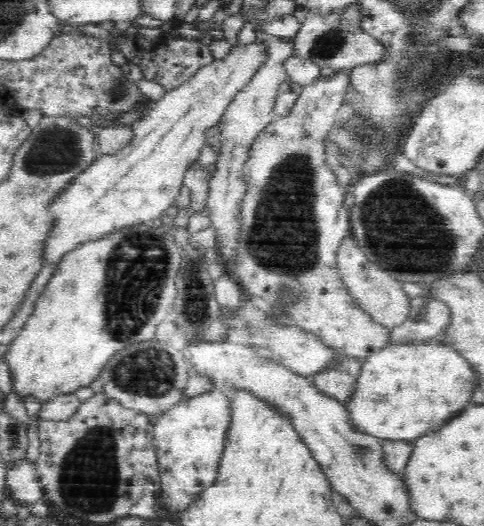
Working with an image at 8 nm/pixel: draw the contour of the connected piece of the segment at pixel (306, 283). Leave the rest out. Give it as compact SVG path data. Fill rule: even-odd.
M335 71L335 72L334 72L334 74L333 74L333 75L332 75L332 76L328 76L328 77L325 77L325 76L321 76L321 77L320 77L320 79L318 79L318 81L315 81L315 82L314 82L314 83L311 83L311 84L308 84L308 85L306 85L306 86L303 86L303 89L302 89L302 91L301 91L301 93L300 93L300 94L299 94L299 96L298 96L298 99L297 99L297 101L296 101L296 102L295 102L295 104L294 104L294 106L293 106L293 107L292 107L292 109L291 109L291 110L290 110L290 113L289 113L289 114L288 114L288 115L287 115L287 116L286 116L286 117L275 117L275 118L274 118L274 119L273 119L273 120L272 120L272 121L271 121L271 123L270 123L270 124L269 124L269 125L268 125L268 127L266 127L266 129L264 129L264 132L263 132L263 133L260 133L260 136L259 136L259 137L256 137L256 140L255 140L255 141L254 141L254 144L252 144L252 149L250 149L250 153L249 153L249 154L250 154L250 157L248 157L248 158L249 158L249 159L248 159L248 160L247 160L247 161L246 161L246 164L245 164L245 165L244 165L244 172L243 172L243 173L244 173L244 176L243 176L243 177L244 177L244 182L246 182L246 195L245 195L245 197L244 197L244 203L242 203L242 220L244 220L244 223L242 223L242 231L241 231L241 237L240 237L240 246L239 246L239 247L238 247L238 257L236 257L236 271L234 271L234 273L235 273L235 277L236 277L236 281L237 281L237 283L238 283L238 284L239 284L239 285L240 285L240 286L241 286L241 287L242 287L242 289L243 289L243 290L244 290L244 292L245 292L245 293L246 293L246 294L247 294L247 296L258 296L258 297L261 297L261 298L262 298L262 299L264 299L264 300L265 300L265 301L266 301L266 303L269 303L269 304L270 304L270 305L272 305L272 304L273 304L273 303L274 303L274 302L277 302L277 299L278 299L278 298L279 298L279 297L280 297L280 296L281 296L281 291L282 291L282 290L283 290L283 289L284 289L284 288L287 288L287 287L288 287L288 286L290 286L290 288L292 288L292 292L294 292L294 294L298 294L298 296L300 296L300 301L296 301L296 303L292 303L292 305L290 305L290 307L288 307L288 312L290 312L290 318L292 318L292 320L294 320L294 325L296 325L296 326L298 326L298 327L301 327L301 328L302 328L302 329L303 329L303 330L304 330L304 331L307 331L307 332L308 332L308 333L313 333L313 334L314 334L314 335L317 335L317 336L318 336L318 337L320 337L320 338L321 338L321 340L322 340L322 341L323 341L323 342L324 342L324 345L327 345L327 346L328 346L328 347L330 347L330 348L332 348L332 349L334 349L334 351L336 351L336 353L337 353L337 354L339 354L339 355L340 355L340 356L341 356L341 357L351 357L351 359L360 359L360 361L363 361L363 360L364 360L364 359L365 359L365 358L367 358L367 357L368 357L368 356L370 356L370 355L371 355L371 354L372 354L372 353L373 353L373 352L374 352L374 351L375 351L375 350L379 350L379 349L382 349L382 348L383 348L383 347L386 347L386 346L387 346L387 345L388 345L388 344L390 344L390 343L391 343L391 339L390 339L390 337L392 337L392 330L391 330L391 329L390 329L390 328L387 328L387 327L384 327L384 326L383 326L383 325L382 325L382 324L379 324L379 323L378 323L378 322L376 322L376 321L374 321L374 320L373 320L373 319L372 319L372 316L370 316L370 314L368 314L368 313L366 313L366 312L365 312L365 311L364 311L364 310L363 310L363 309L360 309L360 308L359 308L359 307L358 307L358 305L357 305L357 303L356 303L356 302L355 302L355 298L352 298L352 297L351 297L351 295L350 295L350 294L349 294L349 293L348 293L348 290L347 290L347 289L346 289L346 288L345 288L345 285L344 285L344 284L343 284L343 281L342 281L342 280L341 280L341 279L340 279L340 276L339 276L339 273L338 273L338 270L337 270L337 268L336 268L336 267L337 267L337 257L336 257L336 252L337 252L337 249L338 249L338 248L339 248L339 247L340 247L340 241L342 241L342 239L344 239L344 237L346 237L346 235L352 235L352 234L351 234L351 231L350 231L350 222L349 222L349 214L350 214L350 213L349 213L349 212L348 212L348 210L347 210L347 208L346 208L346 206L344 206L344 203L342 203L342 201L344 201L344 199L345 199L345 195L346 195L346 190L345 190L345 189L344 189L344 191L342 191L342 186L340 186L340 185L339 185L339 184L338 184L338 181L337 181L337 179L336 179L336 177L335 177L335 176L334 176L334 175L333 175L333 172L332 172L332 171L330 171L330 169L328 169L328 167L327 167L327 161L326 161L326 158L325 158L325 155L324 155L324 154L323 154L323 143L324 143L324 137L326 137L326 135L327 135L327 133L328 133L328 132L329 132L329 131L331 131L331 129L332 129L332 128L333 128L333 127L334 127L334 126L335 126L335 123L336 123L336 122L337 122L337 121L338 121L338 119L339 119L339 118L340 118L340 116L341 116L341 113L342 113L342 112L344 112L344 110L343 110L343 108L344 108L344 104L345 104L345 103L346 103L346 102L347 102L347 101L348 101L348 98L349 98L349 92L350 92L350 80L349 80L349 73L348 73L348 72L347 72L347 71ZM320 197L334 197L334 199L326 199L326 201L334 201L334 203L328 203L328 205L326 205L326 203L322 203L322 201L324 201L324 199L320 199Z

